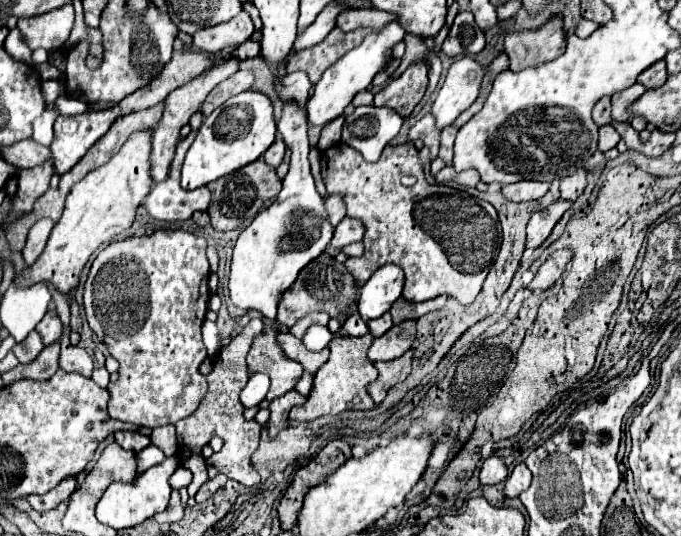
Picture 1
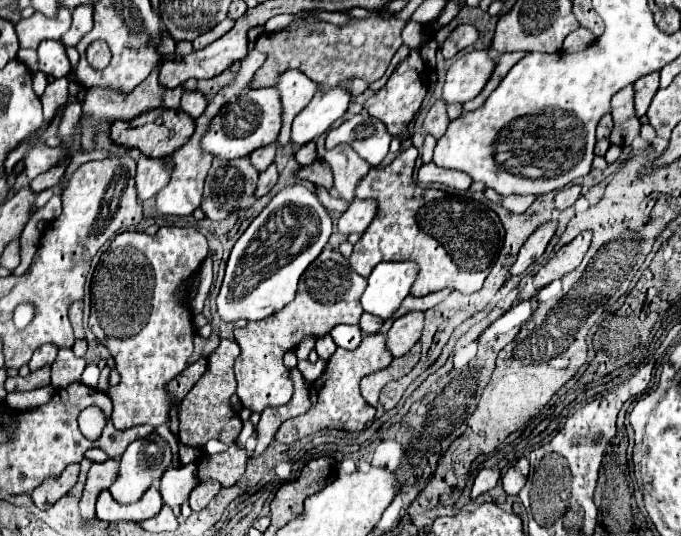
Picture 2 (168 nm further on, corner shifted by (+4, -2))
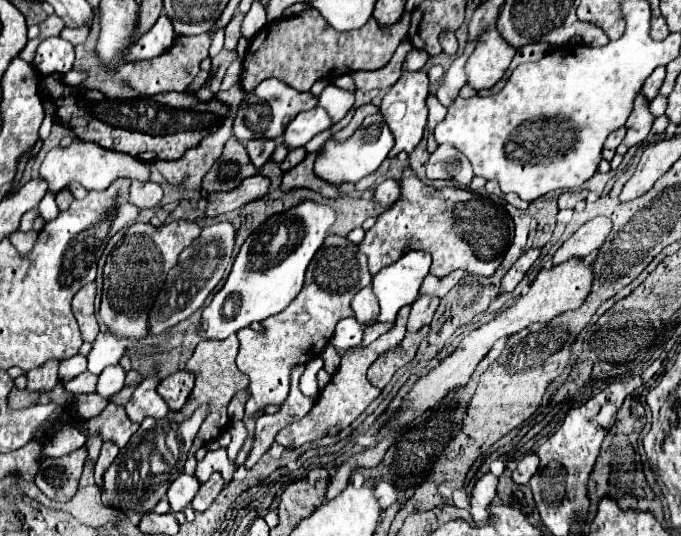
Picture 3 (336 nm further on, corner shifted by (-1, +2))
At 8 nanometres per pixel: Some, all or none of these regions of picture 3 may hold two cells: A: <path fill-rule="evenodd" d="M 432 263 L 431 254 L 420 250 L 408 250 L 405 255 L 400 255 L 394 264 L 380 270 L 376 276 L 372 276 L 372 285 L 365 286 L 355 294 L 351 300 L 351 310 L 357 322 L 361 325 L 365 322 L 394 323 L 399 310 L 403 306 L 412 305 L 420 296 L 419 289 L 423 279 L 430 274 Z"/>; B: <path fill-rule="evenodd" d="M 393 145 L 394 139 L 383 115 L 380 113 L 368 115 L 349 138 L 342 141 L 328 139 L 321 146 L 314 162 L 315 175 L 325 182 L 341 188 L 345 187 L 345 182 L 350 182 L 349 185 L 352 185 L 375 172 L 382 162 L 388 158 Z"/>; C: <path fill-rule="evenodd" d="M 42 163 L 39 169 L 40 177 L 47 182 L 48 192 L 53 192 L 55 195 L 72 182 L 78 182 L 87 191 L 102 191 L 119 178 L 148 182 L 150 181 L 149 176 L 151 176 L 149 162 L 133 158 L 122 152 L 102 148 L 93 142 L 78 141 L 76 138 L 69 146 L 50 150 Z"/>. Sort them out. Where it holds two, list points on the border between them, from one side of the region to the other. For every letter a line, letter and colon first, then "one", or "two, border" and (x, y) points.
A: two, border (372, 285), (371, 289), (379, 307), (377, 320)
B: one
C: one

